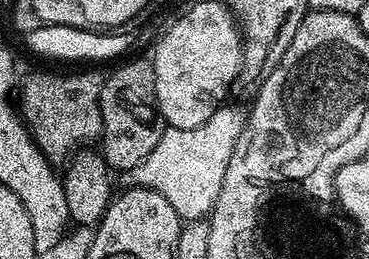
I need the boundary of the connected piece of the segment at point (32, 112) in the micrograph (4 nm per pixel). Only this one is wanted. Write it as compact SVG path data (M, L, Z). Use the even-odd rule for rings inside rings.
M30 73L23 79L20 116L51 162L65 162L75 151L101 138L102 83L103 78L94 73Z

